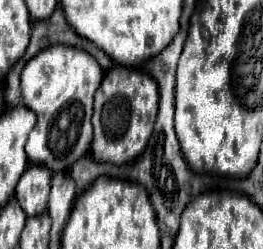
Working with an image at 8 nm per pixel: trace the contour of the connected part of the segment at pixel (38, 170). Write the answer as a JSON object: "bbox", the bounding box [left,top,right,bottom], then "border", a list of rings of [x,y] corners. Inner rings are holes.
{"bbox":[16,164,52,216],"border":[[[30,164],[16,186],[16,198],[28,216],[46,212],[52,172],[42,164]]]}

